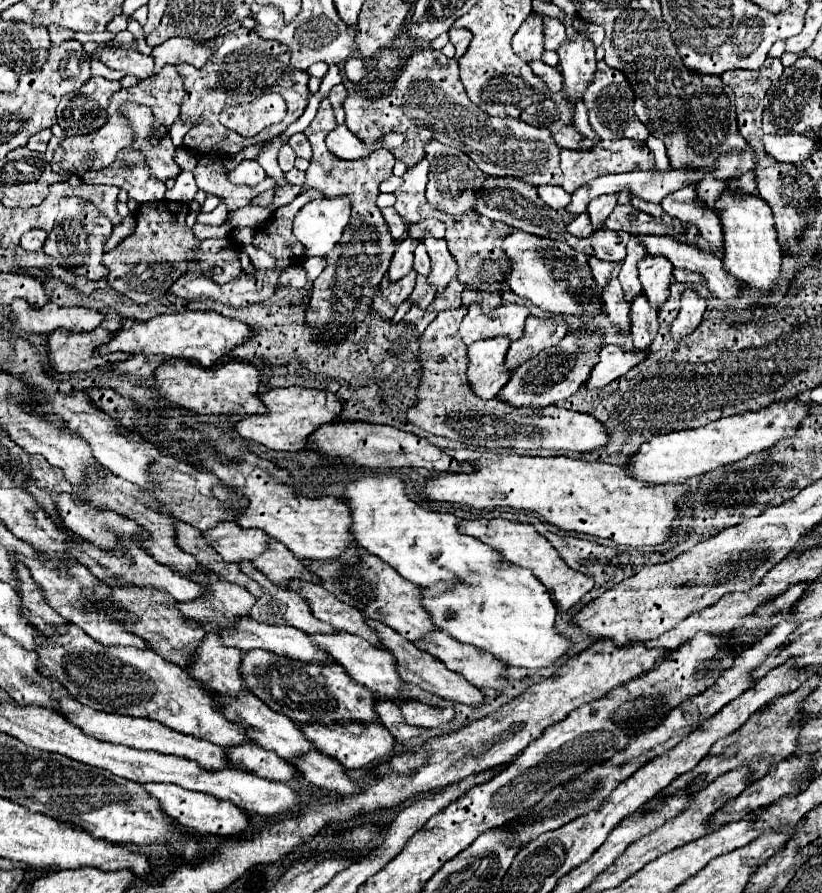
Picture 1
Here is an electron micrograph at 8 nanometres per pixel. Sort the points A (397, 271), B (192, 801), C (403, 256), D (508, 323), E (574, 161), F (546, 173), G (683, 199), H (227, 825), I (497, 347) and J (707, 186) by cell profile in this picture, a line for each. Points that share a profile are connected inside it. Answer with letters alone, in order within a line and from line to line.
A C
B H
D
E
F
G
I
J

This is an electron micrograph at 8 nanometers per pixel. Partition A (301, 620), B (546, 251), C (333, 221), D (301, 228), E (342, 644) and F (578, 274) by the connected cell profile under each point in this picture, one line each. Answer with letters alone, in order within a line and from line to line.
A
B F
C D
E

